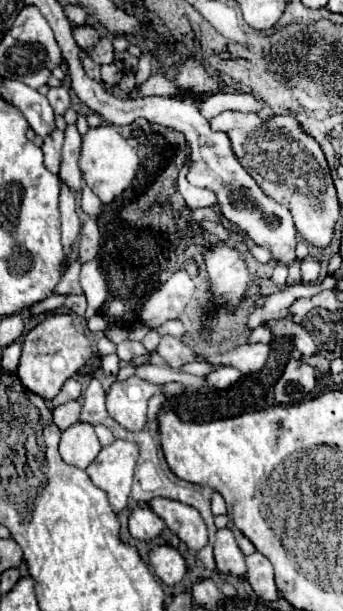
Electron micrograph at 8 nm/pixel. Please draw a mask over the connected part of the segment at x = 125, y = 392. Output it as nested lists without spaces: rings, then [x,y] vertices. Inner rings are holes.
[[[138,375],[126,381],[114,381],[106,393],[106,409],[110,417],[128,431],[142,431],[146,427],[146,405],[156,393],[180,395],[187,388],[179,382],[154,385]]]

